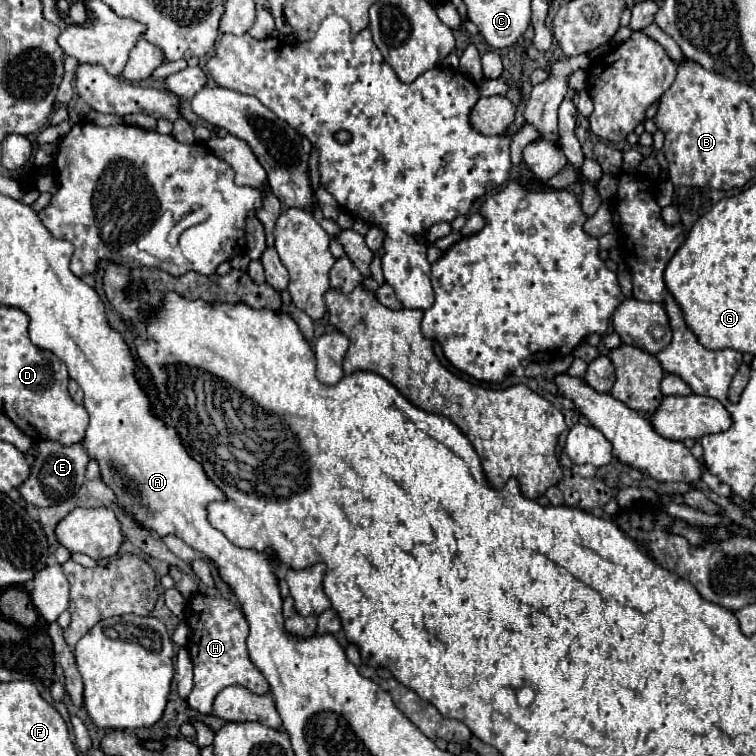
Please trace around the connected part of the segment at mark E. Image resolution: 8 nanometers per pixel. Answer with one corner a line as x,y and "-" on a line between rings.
38,441
38,445
40,445
40,457
36,457
36,461
32,463
32,473
28,481
18,487
18,491
26,503
32,503
36,507
52,507
70,499
76,493
76,485
78,489
84,485
86,481
84,469
88,463
88,453
80,443
64,447
56,441

